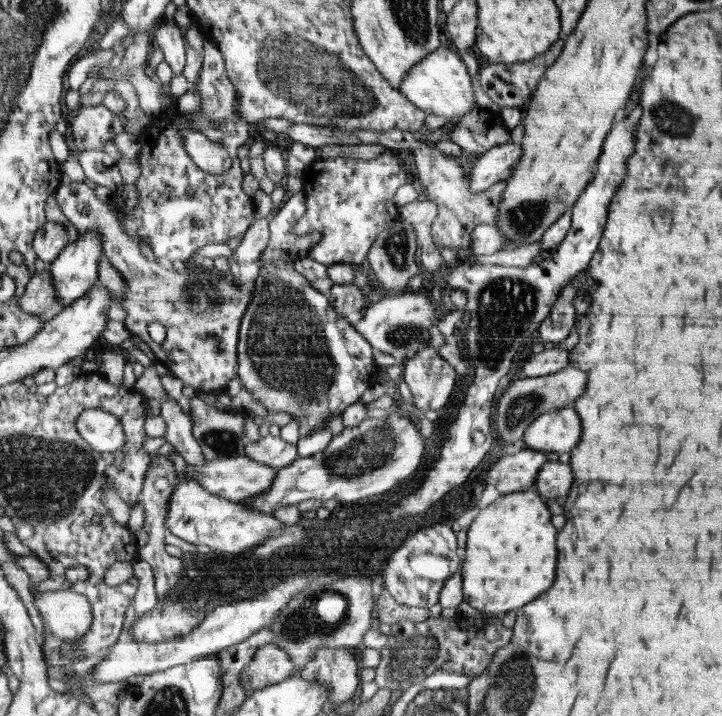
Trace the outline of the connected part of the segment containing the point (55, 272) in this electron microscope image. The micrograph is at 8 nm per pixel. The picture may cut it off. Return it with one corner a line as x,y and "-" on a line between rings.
79,232
78,240
69,242
50,266
52,282
56,286
56,300
64,307
70,306
78,298
84,297
99,280
100,257
103,256
102,238
96,232

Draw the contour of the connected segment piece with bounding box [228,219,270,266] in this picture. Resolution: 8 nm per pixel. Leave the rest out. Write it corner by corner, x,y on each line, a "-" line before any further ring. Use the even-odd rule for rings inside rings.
269,219
254,221
252,226
245,232
240,245
234,249
234,252
228,263
231,262
254,262
267,246
270,238

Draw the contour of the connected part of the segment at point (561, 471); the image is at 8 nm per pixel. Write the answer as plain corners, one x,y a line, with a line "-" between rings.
546,461
542,469
538,472
535,481
538,494
544,498
555,498
556,496
566,496
568,490
574,484
575,476
572,475
571,467
561,464
559,461

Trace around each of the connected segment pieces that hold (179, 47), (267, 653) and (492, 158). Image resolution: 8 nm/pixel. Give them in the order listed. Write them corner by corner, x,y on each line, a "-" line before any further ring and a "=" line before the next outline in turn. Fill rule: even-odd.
161,19
151,31
153,44
158,46
174,76
183,73
186,65
186,47
184,31
178,27
175,20
=
272,642
264,644
256,650
252,661
242,667
239,682
248,690
260,690
272,686
288,678
294,669
294,662
290,662
288,650
282,650
278,644
=
508,140
506,144
495,146
481,154
470,166
470,192
484,192
496,182
507,179
520,161
520,155
522,146
514,140

